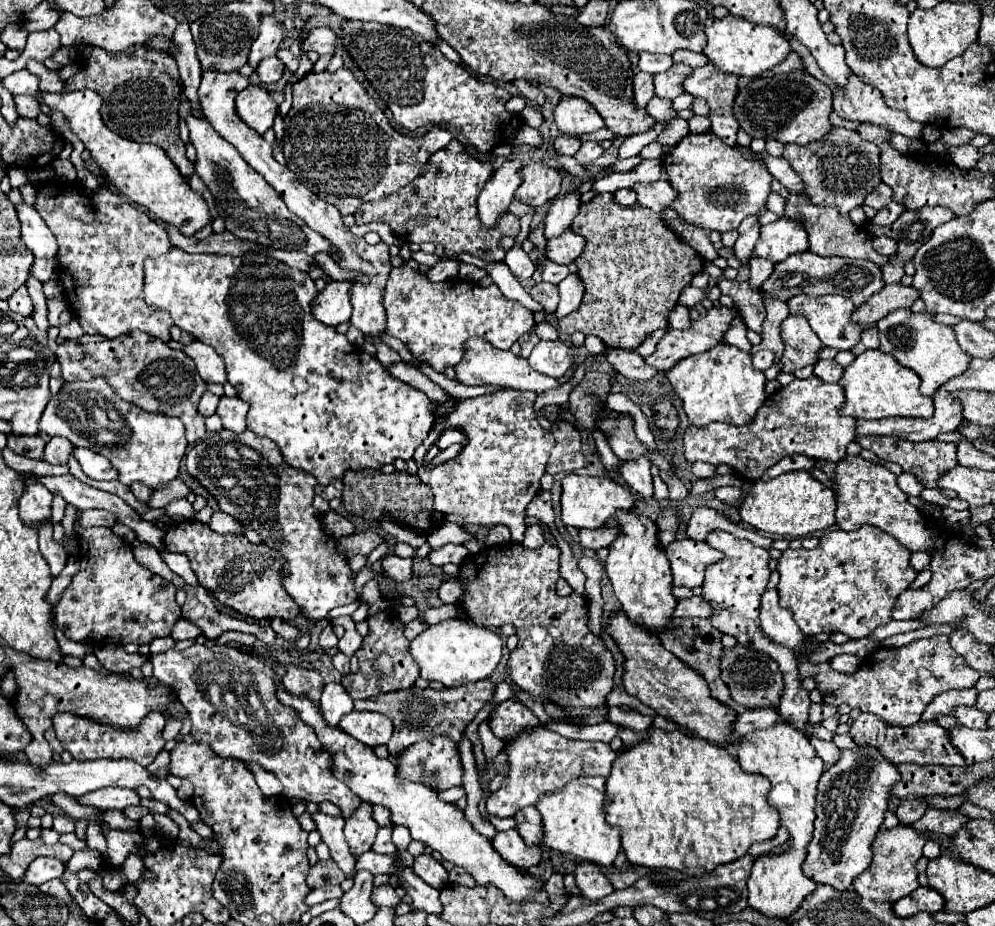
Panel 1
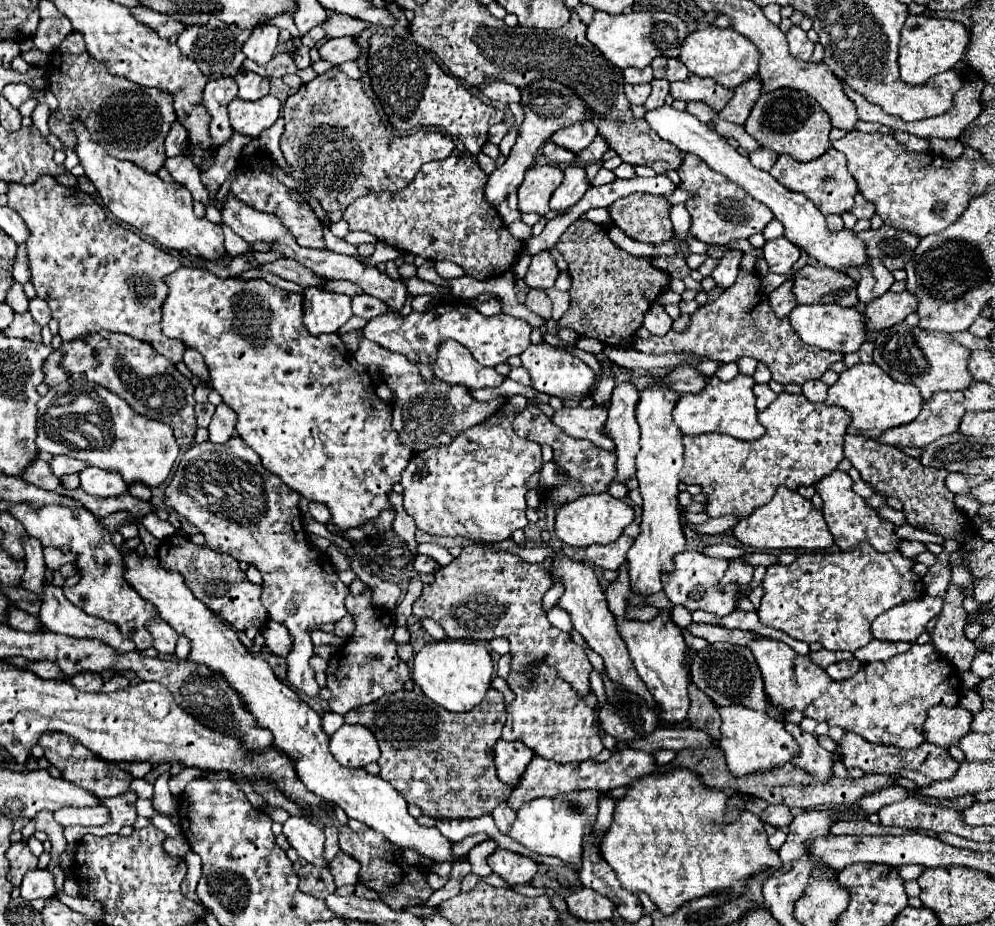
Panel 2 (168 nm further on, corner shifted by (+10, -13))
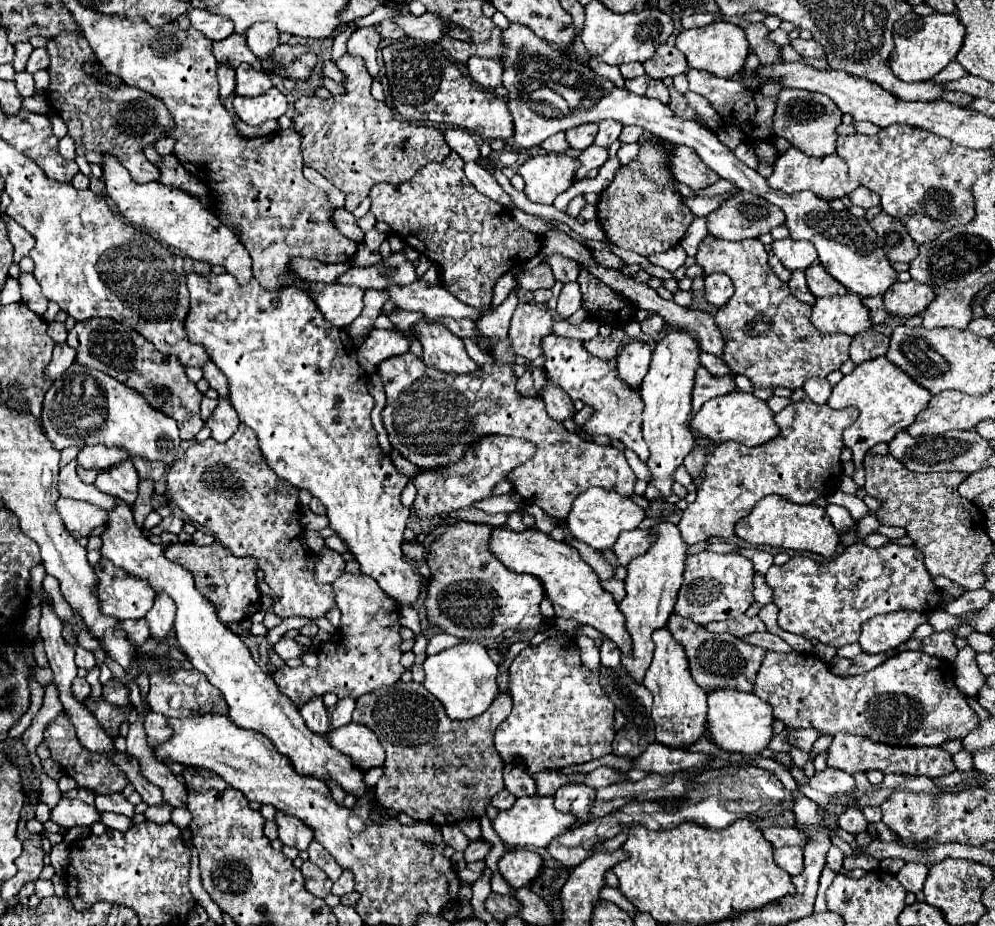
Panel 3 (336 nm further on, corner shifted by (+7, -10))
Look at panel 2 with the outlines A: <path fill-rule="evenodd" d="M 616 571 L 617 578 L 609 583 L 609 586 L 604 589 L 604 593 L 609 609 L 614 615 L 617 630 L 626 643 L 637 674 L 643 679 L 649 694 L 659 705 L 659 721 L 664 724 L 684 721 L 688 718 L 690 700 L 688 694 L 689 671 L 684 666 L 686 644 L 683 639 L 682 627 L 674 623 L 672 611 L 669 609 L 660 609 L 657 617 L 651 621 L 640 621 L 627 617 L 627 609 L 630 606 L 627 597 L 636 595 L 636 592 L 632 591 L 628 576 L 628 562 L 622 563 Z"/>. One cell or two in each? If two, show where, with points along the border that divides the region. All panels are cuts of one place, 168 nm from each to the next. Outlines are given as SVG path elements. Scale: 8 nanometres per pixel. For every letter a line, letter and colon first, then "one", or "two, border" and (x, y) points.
A: one

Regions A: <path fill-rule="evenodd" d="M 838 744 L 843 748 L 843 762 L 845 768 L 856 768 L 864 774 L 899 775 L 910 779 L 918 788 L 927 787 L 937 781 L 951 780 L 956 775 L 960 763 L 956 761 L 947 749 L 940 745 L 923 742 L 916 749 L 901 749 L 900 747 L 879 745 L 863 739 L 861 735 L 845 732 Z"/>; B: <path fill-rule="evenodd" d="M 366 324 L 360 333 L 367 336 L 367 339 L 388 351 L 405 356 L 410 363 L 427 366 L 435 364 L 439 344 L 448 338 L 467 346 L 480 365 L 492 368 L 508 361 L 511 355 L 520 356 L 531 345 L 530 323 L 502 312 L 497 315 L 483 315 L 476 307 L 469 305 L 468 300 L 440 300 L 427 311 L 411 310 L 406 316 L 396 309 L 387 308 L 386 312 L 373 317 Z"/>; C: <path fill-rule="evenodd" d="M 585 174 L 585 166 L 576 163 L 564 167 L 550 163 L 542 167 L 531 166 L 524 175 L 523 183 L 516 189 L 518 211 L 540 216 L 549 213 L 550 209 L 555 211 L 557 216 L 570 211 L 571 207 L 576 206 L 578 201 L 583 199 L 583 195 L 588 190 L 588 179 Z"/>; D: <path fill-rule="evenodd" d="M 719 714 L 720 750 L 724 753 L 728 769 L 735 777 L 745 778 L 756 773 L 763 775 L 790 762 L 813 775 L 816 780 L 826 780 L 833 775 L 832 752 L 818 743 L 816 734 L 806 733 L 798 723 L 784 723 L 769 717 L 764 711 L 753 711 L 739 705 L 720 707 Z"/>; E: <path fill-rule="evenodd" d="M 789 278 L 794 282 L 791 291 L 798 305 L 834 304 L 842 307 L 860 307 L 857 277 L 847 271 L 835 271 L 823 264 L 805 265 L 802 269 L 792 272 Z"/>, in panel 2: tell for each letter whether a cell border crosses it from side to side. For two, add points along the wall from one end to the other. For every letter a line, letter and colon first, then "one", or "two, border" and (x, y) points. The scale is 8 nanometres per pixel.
A: one
B: one
C: two, border (563, 167), (562, 181), (554, 190), (547, 203), (550, 208)
D: two, border (784, 723), (785, 729), (799, 747), (798, 754), (792, 761)
E: one

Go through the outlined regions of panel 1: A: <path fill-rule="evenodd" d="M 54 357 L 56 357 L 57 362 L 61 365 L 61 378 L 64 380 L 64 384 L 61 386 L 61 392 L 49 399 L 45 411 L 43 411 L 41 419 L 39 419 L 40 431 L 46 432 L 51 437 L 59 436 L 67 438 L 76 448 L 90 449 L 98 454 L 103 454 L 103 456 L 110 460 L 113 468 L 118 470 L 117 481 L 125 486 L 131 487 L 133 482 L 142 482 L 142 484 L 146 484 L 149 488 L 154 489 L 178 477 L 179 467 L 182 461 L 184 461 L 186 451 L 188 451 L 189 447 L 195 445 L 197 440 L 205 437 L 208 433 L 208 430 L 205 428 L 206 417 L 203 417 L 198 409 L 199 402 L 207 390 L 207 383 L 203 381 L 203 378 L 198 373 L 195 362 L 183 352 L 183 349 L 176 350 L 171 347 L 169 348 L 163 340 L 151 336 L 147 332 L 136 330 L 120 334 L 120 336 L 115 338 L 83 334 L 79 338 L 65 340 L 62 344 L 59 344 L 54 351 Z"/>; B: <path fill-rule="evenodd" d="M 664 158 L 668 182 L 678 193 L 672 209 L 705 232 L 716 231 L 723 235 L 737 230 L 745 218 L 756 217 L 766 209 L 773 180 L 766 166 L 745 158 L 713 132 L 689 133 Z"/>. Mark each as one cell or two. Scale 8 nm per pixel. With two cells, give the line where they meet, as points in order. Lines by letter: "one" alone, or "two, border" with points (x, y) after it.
A: two, border (64, 381), (102, 376), (126, 400), (151, 412), (177, 417), (185, 428), (189, 446)
B: one

